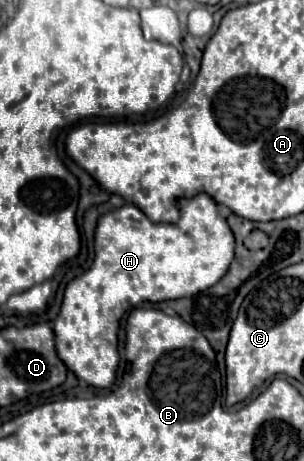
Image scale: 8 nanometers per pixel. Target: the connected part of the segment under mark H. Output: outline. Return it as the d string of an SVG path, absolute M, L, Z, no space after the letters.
M195 195L191 199L177 199L181 217L177 223L151 223L135 205L123 205L117 211L109 211L99 217L95 227L95 259L93 265L71 279L65 287L61 311L53 321L55 349L59 359L73 371L79 379L93 387L111 387L115 381L119 351L117 351L117 331L119 319L133 305L141 301L167 301L181 299L187 295L197 295L207 287L213 287L229 269L235 253L235 237L227 221L219 215L217 203L209 195Z

